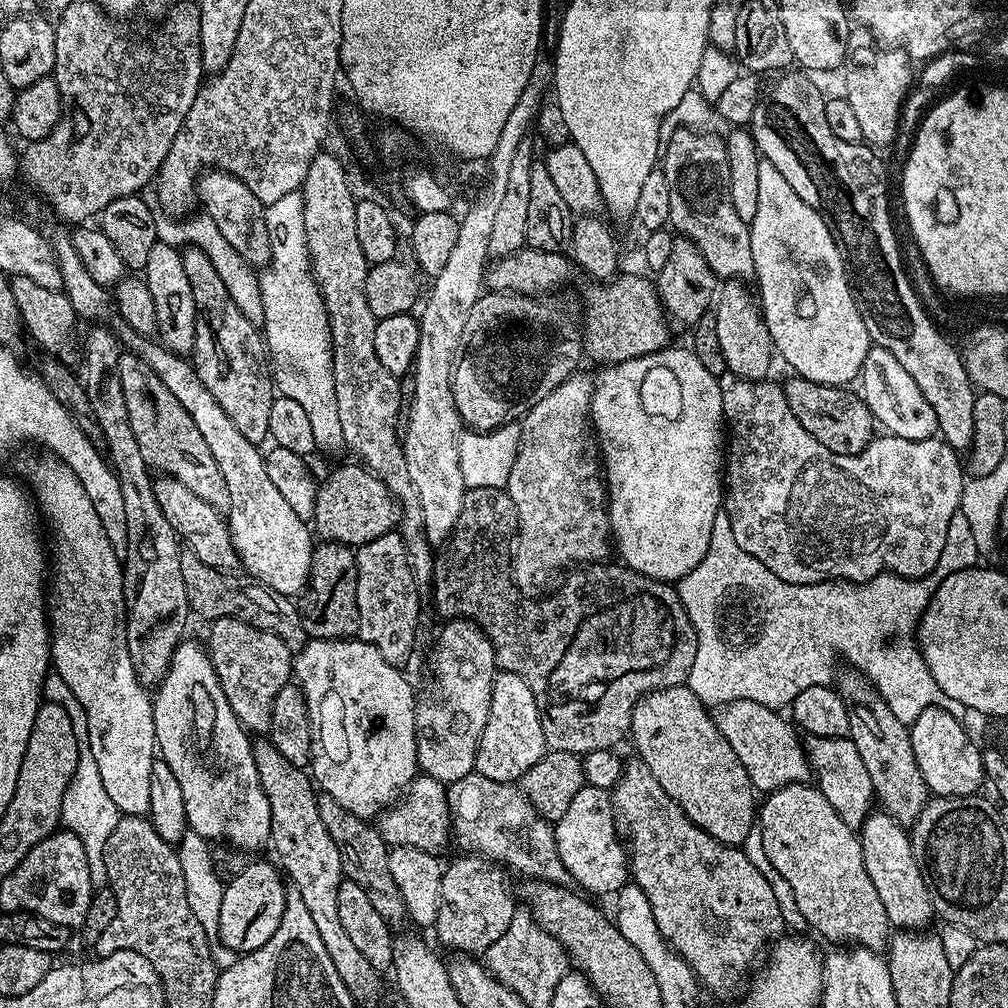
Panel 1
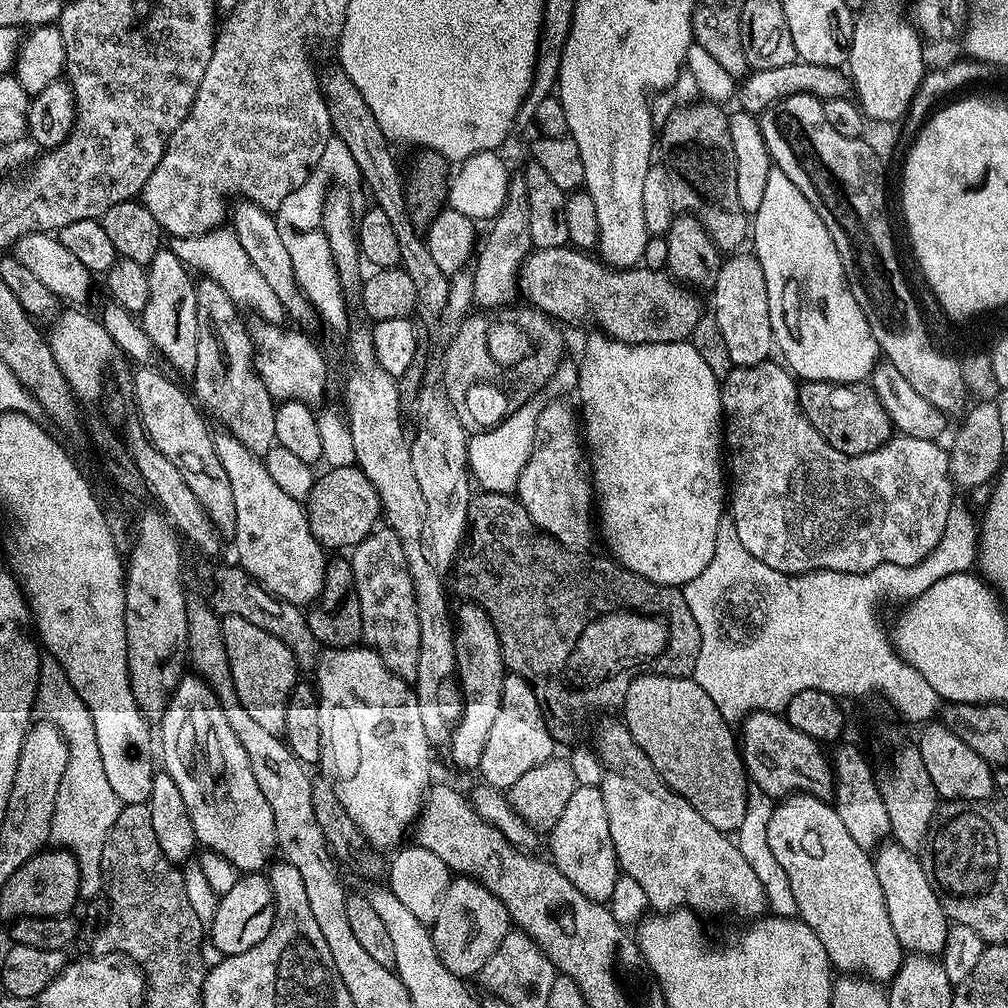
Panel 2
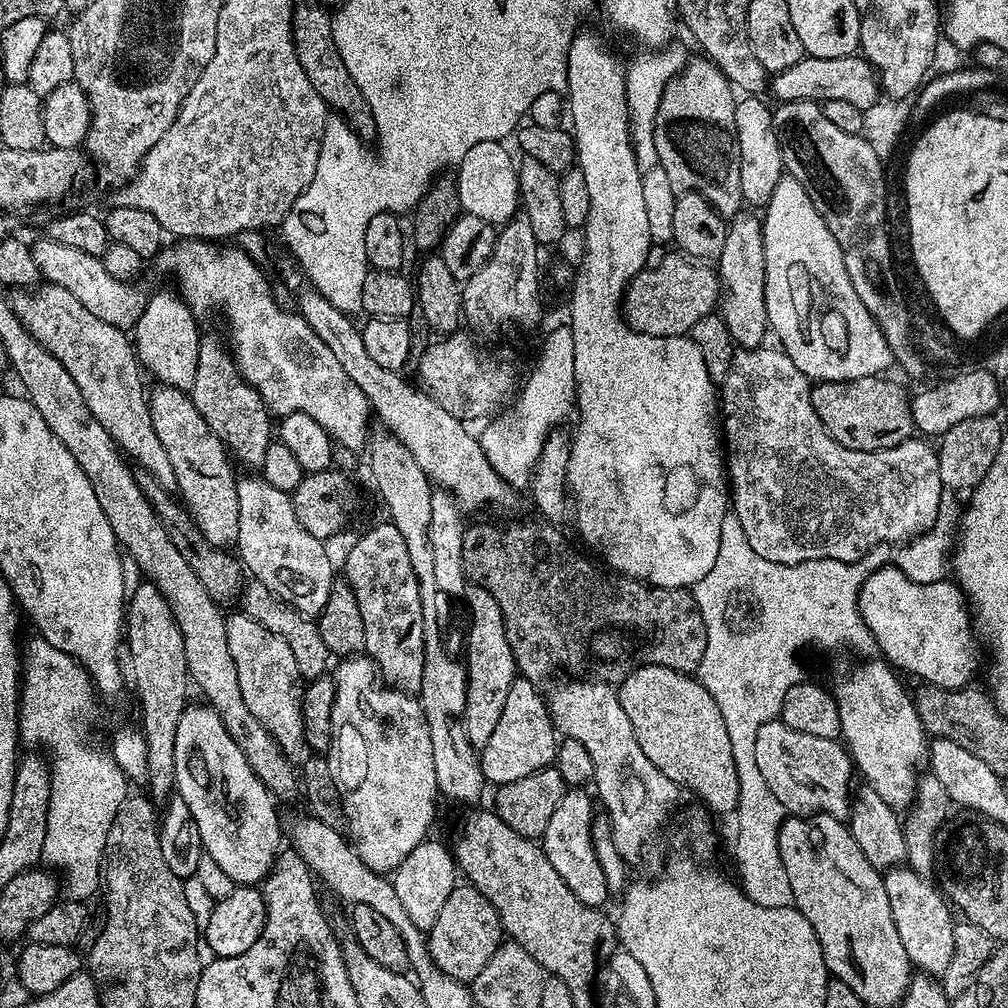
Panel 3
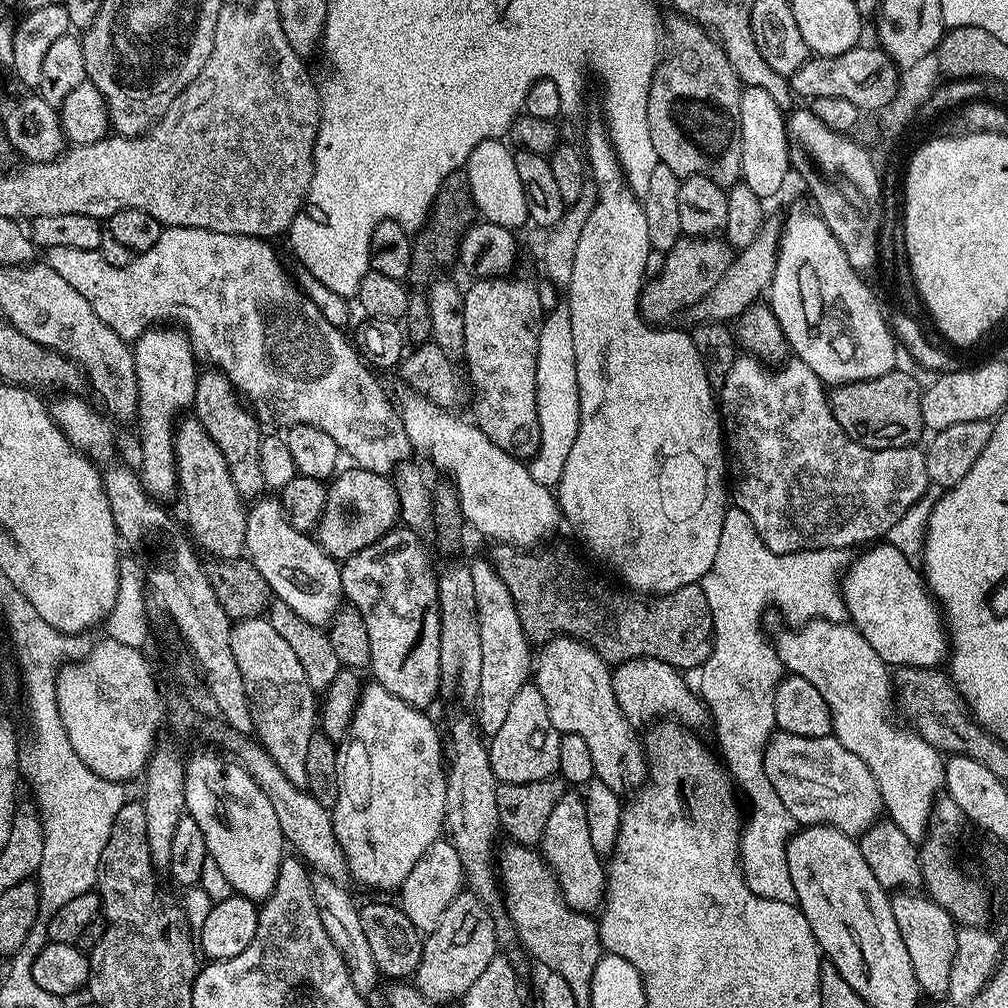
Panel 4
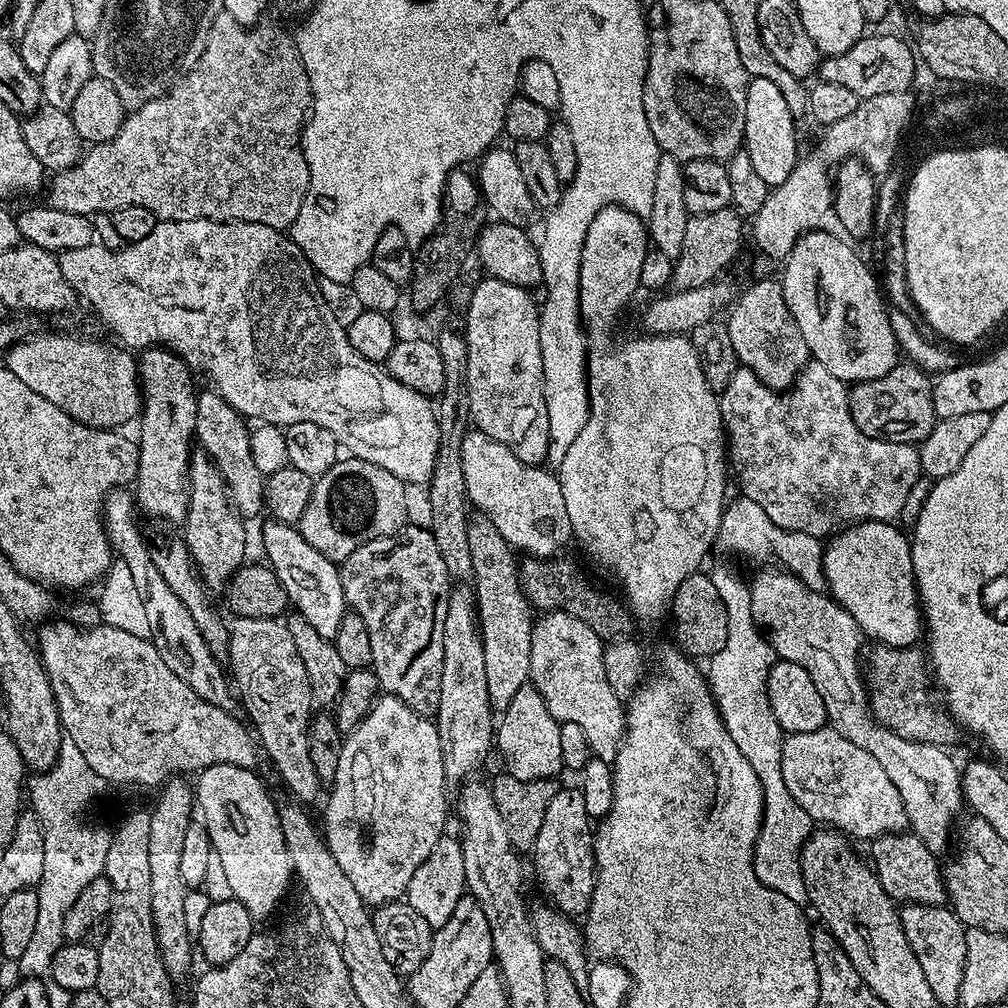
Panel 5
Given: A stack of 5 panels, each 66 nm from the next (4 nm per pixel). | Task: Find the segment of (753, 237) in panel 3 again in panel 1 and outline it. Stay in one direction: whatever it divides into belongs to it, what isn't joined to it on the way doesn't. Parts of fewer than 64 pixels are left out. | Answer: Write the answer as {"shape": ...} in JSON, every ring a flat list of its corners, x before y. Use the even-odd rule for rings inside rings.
{"shape":[[727,281,721,285,714,304,713,316,717,327,718,342,722,345,722,358,726,358,726,366,731,375,739,380,762,380,769,375,774,359,774,347,769,328,765,324,762,310,749,290,737,281]]}

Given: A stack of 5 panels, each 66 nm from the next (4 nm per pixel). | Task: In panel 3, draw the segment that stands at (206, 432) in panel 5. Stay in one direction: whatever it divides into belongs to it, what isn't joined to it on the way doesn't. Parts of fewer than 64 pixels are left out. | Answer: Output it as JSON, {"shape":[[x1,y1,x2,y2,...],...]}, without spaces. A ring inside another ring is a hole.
{"shape":[[201,335,198,374,194,374,194,386,190,395,194,406,198,406,198,414,206,418,206,426,214,430,229,453,237,461,240,459,248,470,260,470,266,462,266,450,274,443,274,420,258,390,254,390,254,386,250,386,242,378,232,359,229,345,221,337,220,340,216,336]]}

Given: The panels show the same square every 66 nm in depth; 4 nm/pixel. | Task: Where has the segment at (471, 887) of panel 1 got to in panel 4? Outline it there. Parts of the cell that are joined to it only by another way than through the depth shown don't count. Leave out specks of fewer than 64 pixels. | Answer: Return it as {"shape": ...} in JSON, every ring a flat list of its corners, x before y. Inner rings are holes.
{"shape":[[461,890,446,906,436,927,423,937,424,949,420,964,414,973,414,983,423,996,433,1002,439,1000,459,1001,474,986,482,970,498,955,496,948,498,930,494,926,494,916,485,904,471,890]]}

